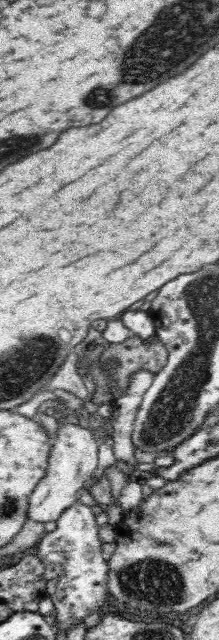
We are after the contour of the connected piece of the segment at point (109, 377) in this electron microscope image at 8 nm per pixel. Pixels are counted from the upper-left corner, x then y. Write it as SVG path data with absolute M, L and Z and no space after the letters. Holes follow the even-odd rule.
M133 334L120 344L110 343L108 348L104 350L104 354L100 356L99 364L104 364L110 357L118 357L118 361L120 361L120 364L112 372L105 372L102 365L97 364L97 369L92 373L99 386L92 401L98 405L101 402L114 404L114 400L125 391L127 378L135 370L146 369L157 373L161 368L164 368L168 362L168 351L157 336L152 338L152 342L143 342ZM114 383L120 385L120 392L108 396L107 388Z

